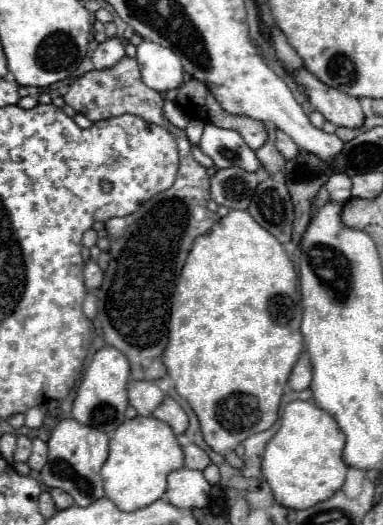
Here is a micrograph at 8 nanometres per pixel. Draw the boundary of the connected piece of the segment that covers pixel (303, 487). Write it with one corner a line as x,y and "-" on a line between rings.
291,401
281,415
279,431
265,447
261,463
263,477
267,479
275,501
283,507
305,509
337,493
343,487
349,469
341,459
343,449
345,435
327,411
311,401

